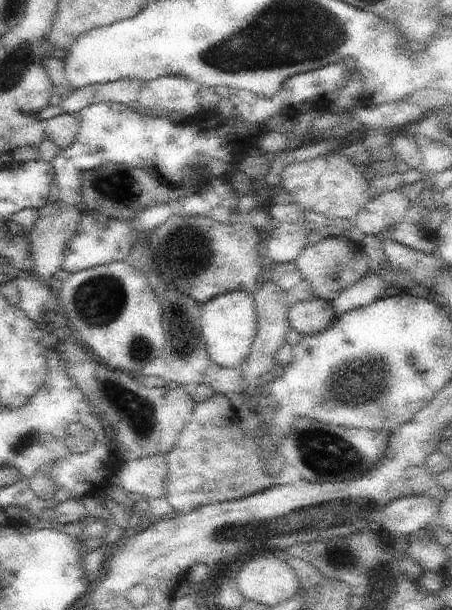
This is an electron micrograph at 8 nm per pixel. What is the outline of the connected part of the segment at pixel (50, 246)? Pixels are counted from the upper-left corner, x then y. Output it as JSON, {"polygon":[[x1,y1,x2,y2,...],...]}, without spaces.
{"polygon":[[57,200,52,203,47,202,37,210,38,217,35,219,27,240,32,251,34,271,39,277,44,279,52,276,55,271,60,269,63,250,75,233,75,226,79,223,81,210,79,206,60,204]]}

